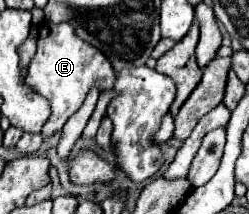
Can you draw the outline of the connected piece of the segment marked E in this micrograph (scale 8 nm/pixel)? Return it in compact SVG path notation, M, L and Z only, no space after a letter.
M67 23L53 25L49 31L39 31L37 39L37 51L29 63L27 69L27 83L33 85L37 93L41 93L51 103L51 117L45 123L41 135L51 137L55 131L63 129L67 119L83 105L87 93L91 87L99 89L111 89L115 83L115 73L111 63L105 59L105 55L99 53L93 45L87 41L81 41L73 27Z

